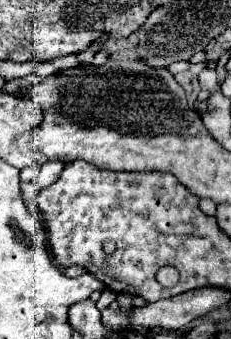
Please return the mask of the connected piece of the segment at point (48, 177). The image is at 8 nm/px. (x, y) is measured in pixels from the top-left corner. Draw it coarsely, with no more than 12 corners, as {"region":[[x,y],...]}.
{"region":[[47,161],[37,177],[37,185],[49,187],[59,179],[65,163]]}

